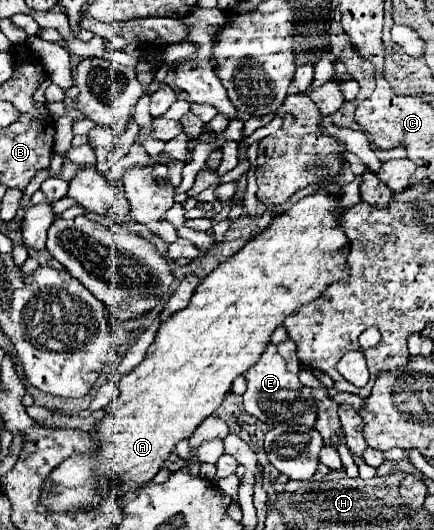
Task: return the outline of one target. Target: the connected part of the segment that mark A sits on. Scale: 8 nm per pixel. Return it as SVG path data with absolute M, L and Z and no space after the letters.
M317 191L299 199L291 209L275 217L243 249L231 255L199 283L191 303L159 327L141 365L135 367L133 373L121 377L119 395L111 401L107 407L107 417L93 433L101 443L101 451L91 455L73 455L49 475L51 489L43 495L43 503L49 511L67 513L81 507L99 505L99 475L119 479L125 489L147 485L157 475L175 445L189 439L195 429L223 403L233 381L257 363L265 347L271 343L273 331L283 325L285 317L295 313L301 305L315 301L331 283L341 279L343 267L347 265L349 239L341 231L341 215L335 215L339 209L339 197L327 191Z

